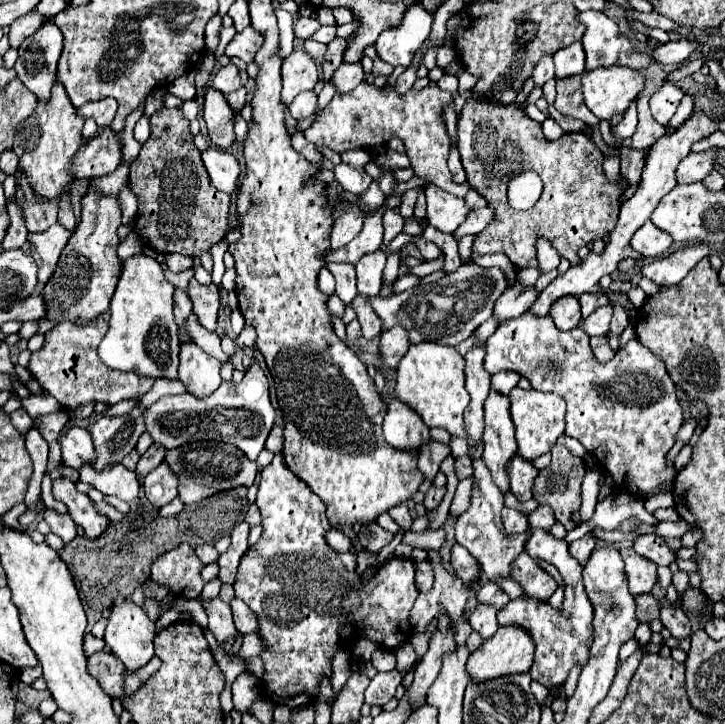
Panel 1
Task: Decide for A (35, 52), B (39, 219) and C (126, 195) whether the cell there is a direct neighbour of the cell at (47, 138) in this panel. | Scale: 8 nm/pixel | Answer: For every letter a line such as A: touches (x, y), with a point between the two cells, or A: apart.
A: touches (50, 94)
B: touches (58, 205)
C: apart

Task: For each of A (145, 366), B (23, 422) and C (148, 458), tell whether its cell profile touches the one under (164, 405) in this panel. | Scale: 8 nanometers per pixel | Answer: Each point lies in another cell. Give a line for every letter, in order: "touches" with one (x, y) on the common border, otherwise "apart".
A: apart
B: apart
C: touches (161, 445)

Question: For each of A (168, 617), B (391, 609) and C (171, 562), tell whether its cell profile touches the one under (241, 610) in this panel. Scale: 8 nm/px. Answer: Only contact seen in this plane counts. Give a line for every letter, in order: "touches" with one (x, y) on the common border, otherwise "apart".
A: apart
B: touches (250, 610)
C: apart

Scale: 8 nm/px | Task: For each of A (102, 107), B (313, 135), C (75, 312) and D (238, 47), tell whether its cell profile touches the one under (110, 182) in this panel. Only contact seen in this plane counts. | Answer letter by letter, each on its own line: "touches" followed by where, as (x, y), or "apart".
A: apart
B: apart
C: touches (102, 192)
D: apart

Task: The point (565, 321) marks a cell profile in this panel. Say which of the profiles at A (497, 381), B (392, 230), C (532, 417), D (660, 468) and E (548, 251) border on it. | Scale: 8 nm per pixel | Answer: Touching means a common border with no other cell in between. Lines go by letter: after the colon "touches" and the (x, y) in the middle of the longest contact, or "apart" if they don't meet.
A: apart
B: apart
C: apart
D: touches (558, 327)
E: apart

